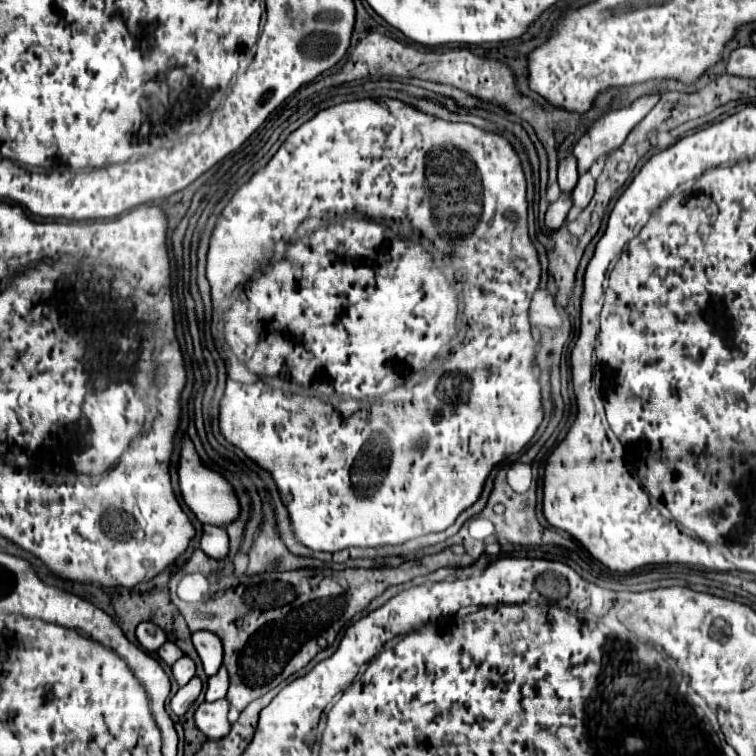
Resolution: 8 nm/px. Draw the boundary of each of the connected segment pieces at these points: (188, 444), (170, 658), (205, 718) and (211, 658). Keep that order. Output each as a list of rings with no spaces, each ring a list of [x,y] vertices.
[[[188,437],[182,439],[182,451],[180,451],[180,489],[182,489],[182,497],[186,501],[186,505],[192,509],[192,513],[202,521],[202,523],[210,523],[210,525],[218,525],[218,527],[226,527],[226,523],[232,523],[238,515],[240,515],[240,503],[236,497],[236,491],[232,487],[232,483],[218,471],[206,467],[192,441]]]
[[[172,641],[164,643],[164,645],[158,649],[158,657],[160,657],[164,663],[168,663],[168,665],[176,663],[182,655],[184,655],[184,653],[180,651],[180,647],[178,647],[176,643],[172,643]]]
[[[218,699],[214,703],[202,703],[196,709],[196,725],[208,739],[226,737],[230,733],[230,721],[228,721],[228,701]]]
[[[196,631],[192,635],[194,647],[204,663],[204,671],[206,675],[214,675],[220,665],[222,665],[222,643],[218,639],[218,635],[214,635],[212,631]]]

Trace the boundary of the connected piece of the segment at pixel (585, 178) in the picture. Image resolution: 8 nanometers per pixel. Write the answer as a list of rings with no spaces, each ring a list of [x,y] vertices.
[[[584,173],[580,179],[578,179],[578,185],[574,187],[572,191],[572,203],[578,207],[578,209],[584,209],[590,199],[594,195],[594,179],[590,173]]]

